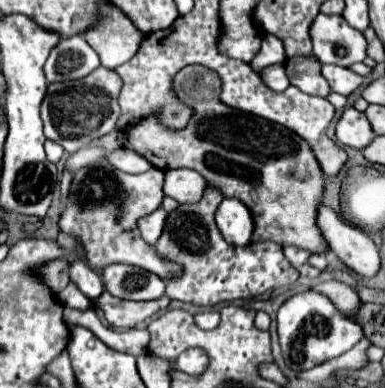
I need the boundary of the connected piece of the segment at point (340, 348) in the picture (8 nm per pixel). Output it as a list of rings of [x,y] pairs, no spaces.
[[[317,290],[299,292],[293,298],[285,300],[285,304],[277,312],[277,332],[287,366],[295,372],[309,370],[321,362],[337,358],[361,340],[361,326],[345,318],[333,306],[333,302],[329,302],[329,298],[325,298],[325,294]]]

